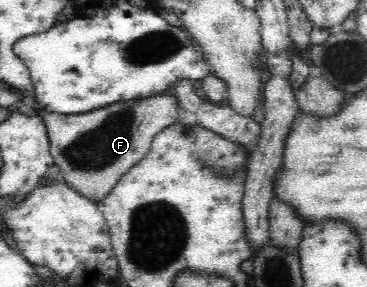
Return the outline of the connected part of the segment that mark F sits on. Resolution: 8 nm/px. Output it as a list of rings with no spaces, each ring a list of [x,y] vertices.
[[[167,89],[161,95],[116,103],[105,109],[83,113],[81,117],[61,117],[37,108],[38,116],[45,117],[43,122],[49,121],[51,155],[55,165],[59,165],[65,181],[83,195],[97,201],[101,201],[113,189],[123,173],[127,173],[139,159],[143,159],[153,137],[161,133],[165,125],[170,126],[177,121],[180,108],[172,89]]]

